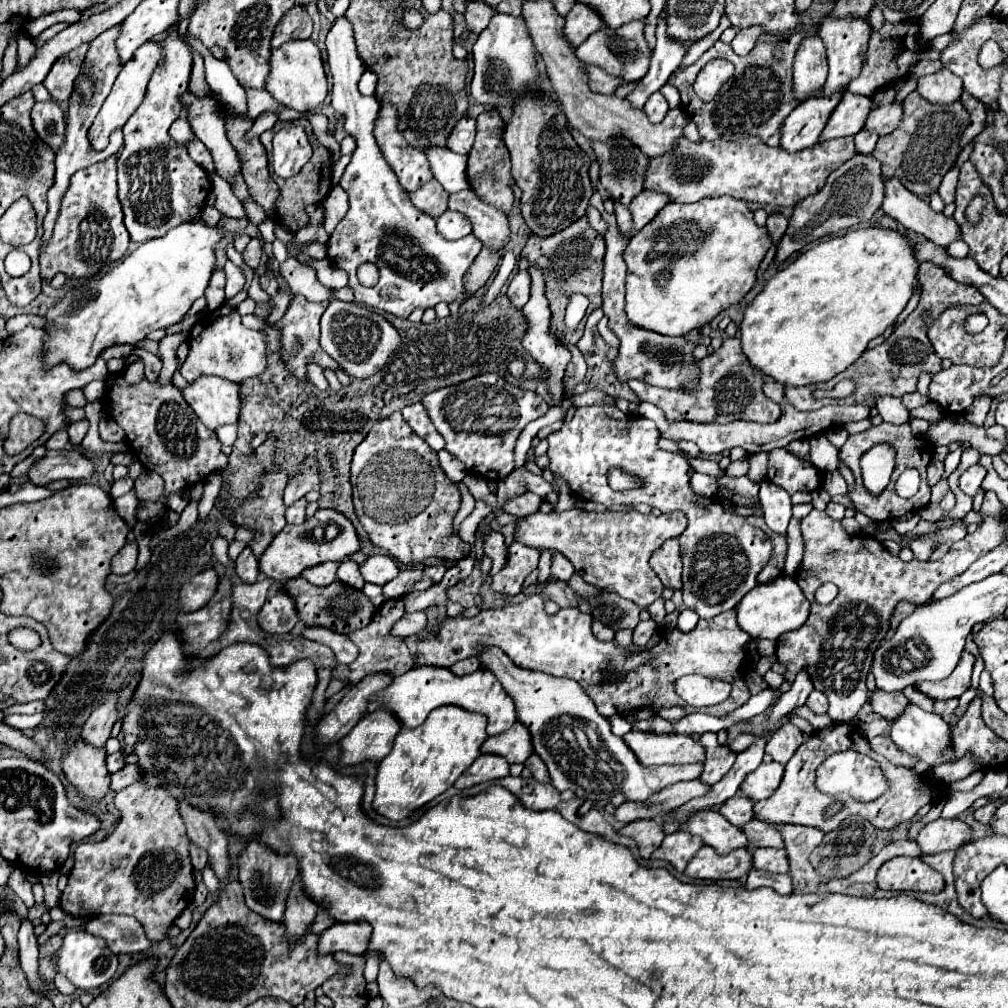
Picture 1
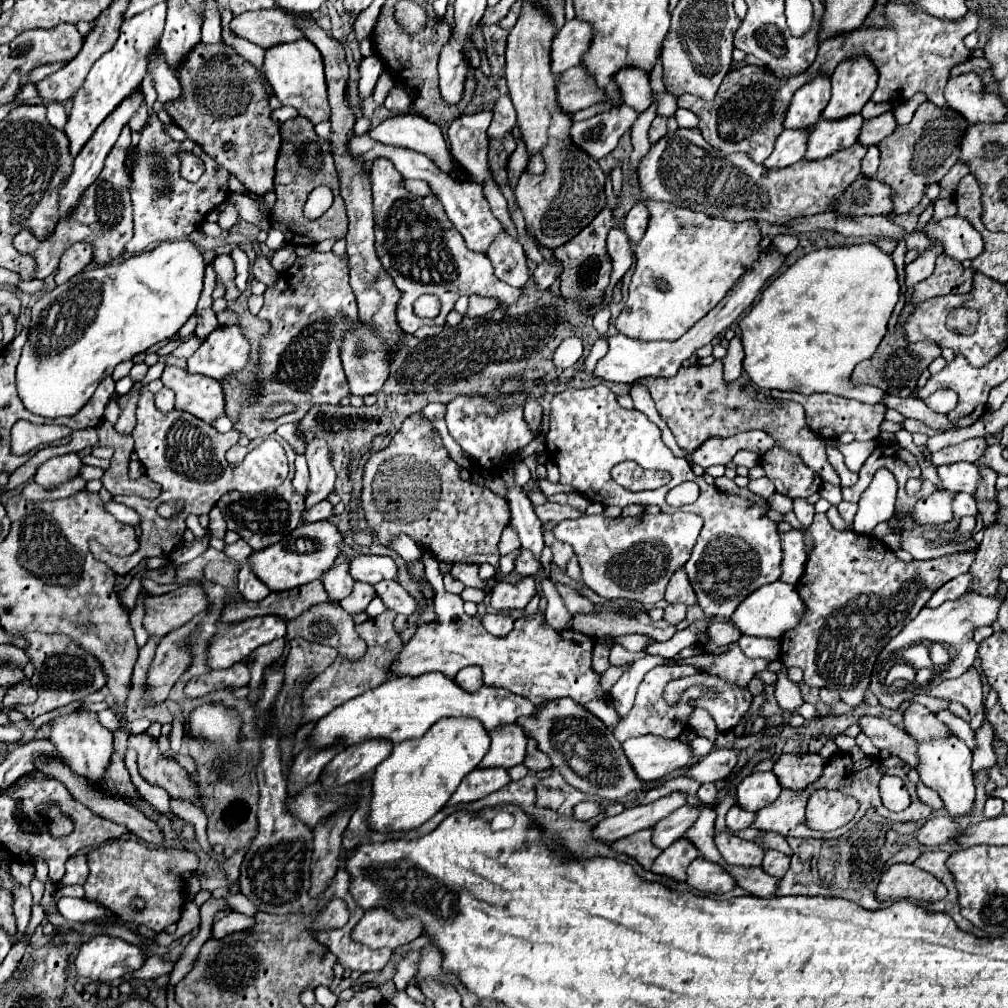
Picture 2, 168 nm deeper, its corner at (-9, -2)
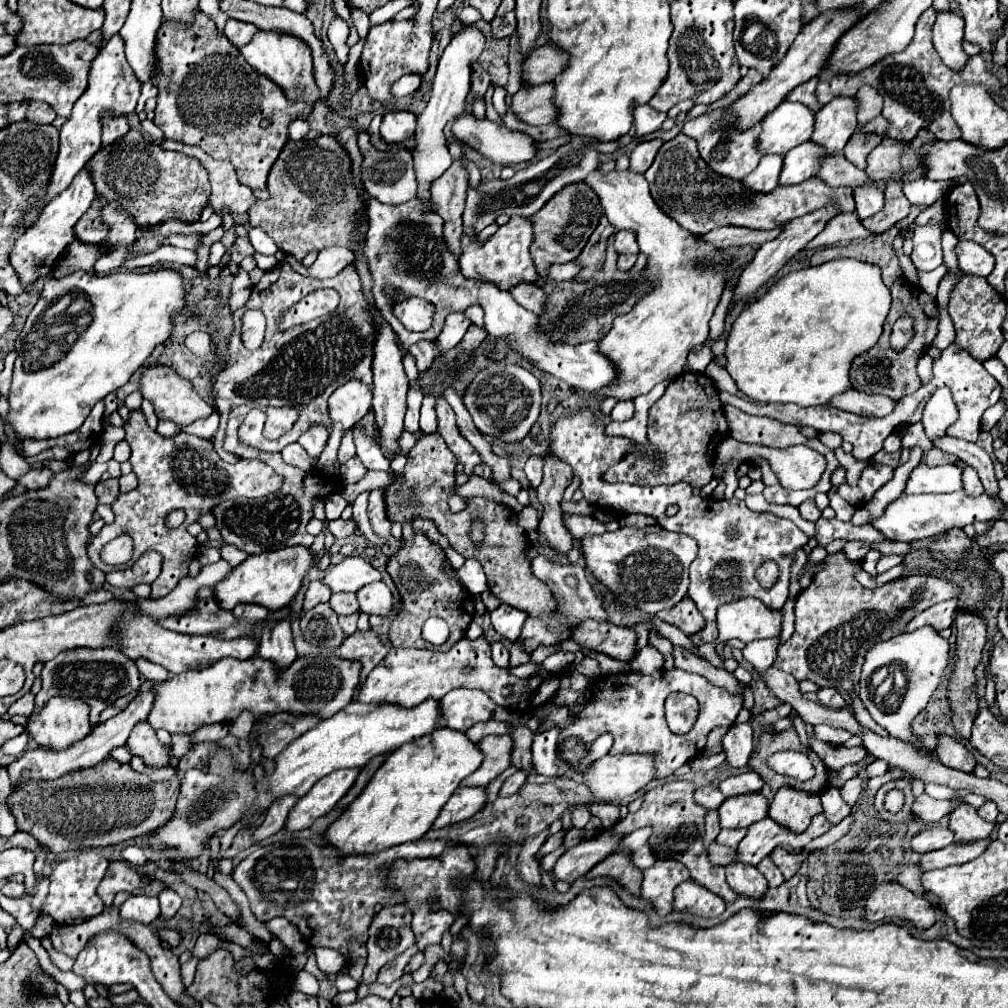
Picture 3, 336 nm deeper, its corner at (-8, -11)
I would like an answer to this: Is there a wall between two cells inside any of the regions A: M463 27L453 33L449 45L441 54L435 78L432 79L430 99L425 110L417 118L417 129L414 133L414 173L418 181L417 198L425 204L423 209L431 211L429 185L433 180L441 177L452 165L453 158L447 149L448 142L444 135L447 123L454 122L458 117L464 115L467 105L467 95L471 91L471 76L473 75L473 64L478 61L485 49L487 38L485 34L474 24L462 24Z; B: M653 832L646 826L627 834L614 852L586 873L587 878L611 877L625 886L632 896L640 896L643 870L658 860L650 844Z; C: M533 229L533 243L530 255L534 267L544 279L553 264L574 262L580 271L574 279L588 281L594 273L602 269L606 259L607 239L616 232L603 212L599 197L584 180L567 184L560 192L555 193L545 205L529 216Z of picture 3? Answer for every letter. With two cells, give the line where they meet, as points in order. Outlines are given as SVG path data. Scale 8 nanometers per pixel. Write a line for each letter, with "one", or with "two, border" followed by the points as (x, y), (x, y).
A: one
B: two, border (614, 851), (626, 849), (632, 856), (632, 862), (642, 870)
C: two, border (604, 214), (599, 219), (596, 227), (574, 261)

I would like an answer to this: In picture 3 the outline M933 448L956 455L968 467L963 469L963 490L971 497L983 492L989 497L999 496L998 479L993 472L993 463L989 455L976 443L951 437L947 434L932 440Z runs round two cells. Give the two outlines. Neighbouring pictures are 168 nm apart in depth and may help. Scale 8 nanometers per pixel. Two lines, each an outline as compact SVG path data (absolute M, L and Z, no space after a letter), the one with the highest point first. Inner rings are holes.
M947 434L932 440L932 444L933 448L956 455L967 466L973 467L981 480L984 492L988 493L989 497L1000 498L998 479L993 472L994 465L984 449L978 447L976 443L957 439Z
M968 466L963 469L963 490L971 497L978 497L984 492L981 480L979 480L977 472L974 472L973 467Z

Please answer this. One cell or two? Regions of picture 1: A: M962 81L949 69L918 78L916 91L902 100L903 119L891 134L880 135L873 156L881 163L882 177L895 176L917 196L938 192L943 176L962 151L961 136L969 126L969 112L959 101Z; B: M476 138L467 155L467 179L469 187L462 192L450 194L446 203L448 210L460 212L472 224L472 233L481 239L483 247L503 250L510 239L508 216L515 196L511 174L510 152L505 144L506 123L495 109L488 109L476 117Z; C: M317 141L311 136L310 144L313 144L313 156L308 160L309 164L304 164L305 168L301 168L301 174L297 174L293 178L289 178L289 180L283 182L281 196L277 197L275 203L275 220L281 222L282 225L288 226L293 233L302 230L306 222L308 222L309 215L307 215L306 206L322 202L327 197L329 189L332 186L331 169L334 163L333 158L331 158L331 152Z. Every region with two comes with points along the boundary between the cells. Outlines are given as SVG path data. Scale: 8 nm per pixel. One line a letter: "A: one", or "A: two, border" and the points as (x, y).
A: two, border (915, 91), (933, 103), (958, 101)
B: two, border (469, 186), (481, 200), (489, 205), (493, 205), (507, 217)
C: one

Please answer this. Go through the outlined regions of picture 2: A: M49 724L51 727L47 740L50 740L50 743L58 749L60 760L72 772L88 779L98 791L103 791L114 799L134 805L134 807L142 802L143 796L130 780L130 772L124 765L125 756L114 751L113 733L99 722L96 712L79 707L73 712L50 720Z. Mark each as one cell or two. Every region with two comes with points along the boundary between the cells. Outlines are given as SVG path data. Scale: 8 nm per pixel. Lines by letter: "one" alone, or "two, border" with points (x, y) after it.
A: two, border (114, 751), (103, 774), (96, 781), (92, 782)

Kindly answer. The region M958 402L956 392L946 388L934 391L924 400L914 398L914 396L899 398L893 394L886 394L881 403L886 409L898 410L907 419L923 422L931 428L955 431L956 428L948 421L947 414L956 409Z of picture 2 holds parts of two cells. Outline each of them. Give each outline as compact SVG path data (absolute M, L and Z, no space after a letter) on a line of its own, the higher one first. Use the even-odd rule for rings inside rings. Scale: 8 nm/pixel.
M938 389L933 392L928 398L923 400L928 408L933 412L939 412L942 415L947 415L949 412L956 409L959 398L956 392L946 389Z
M886 394L881 402L886 409L898 410L907 419L913 419L931 428L939 428L944 431L955 431L955 427L950 424L947 415L942 415L939 412L933 412L928 408L923 400L907 396L907 398L899 398L893 394Z

